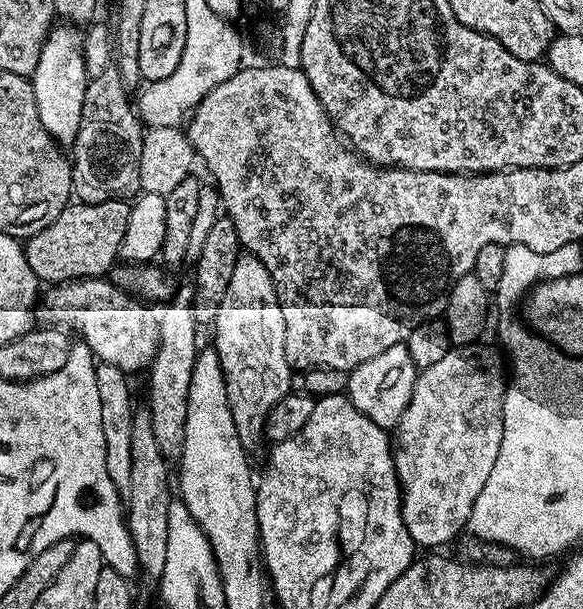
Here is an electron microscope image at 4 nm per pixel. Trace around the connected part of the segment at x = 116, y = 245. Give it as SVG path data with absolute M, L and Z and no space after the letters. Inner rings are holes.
M108 200L98 204L70 203L68 208L39 234L24 241L27 264L38 281L56 286L71 280L101 278L118 263L121 243L127 234L127 218L131 204L129 200Z

